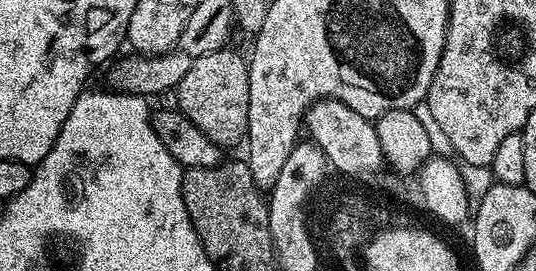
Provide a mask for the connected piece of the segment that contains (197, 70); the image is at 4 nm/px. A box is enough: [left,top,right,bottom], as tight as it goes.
[176,46,249,150]

